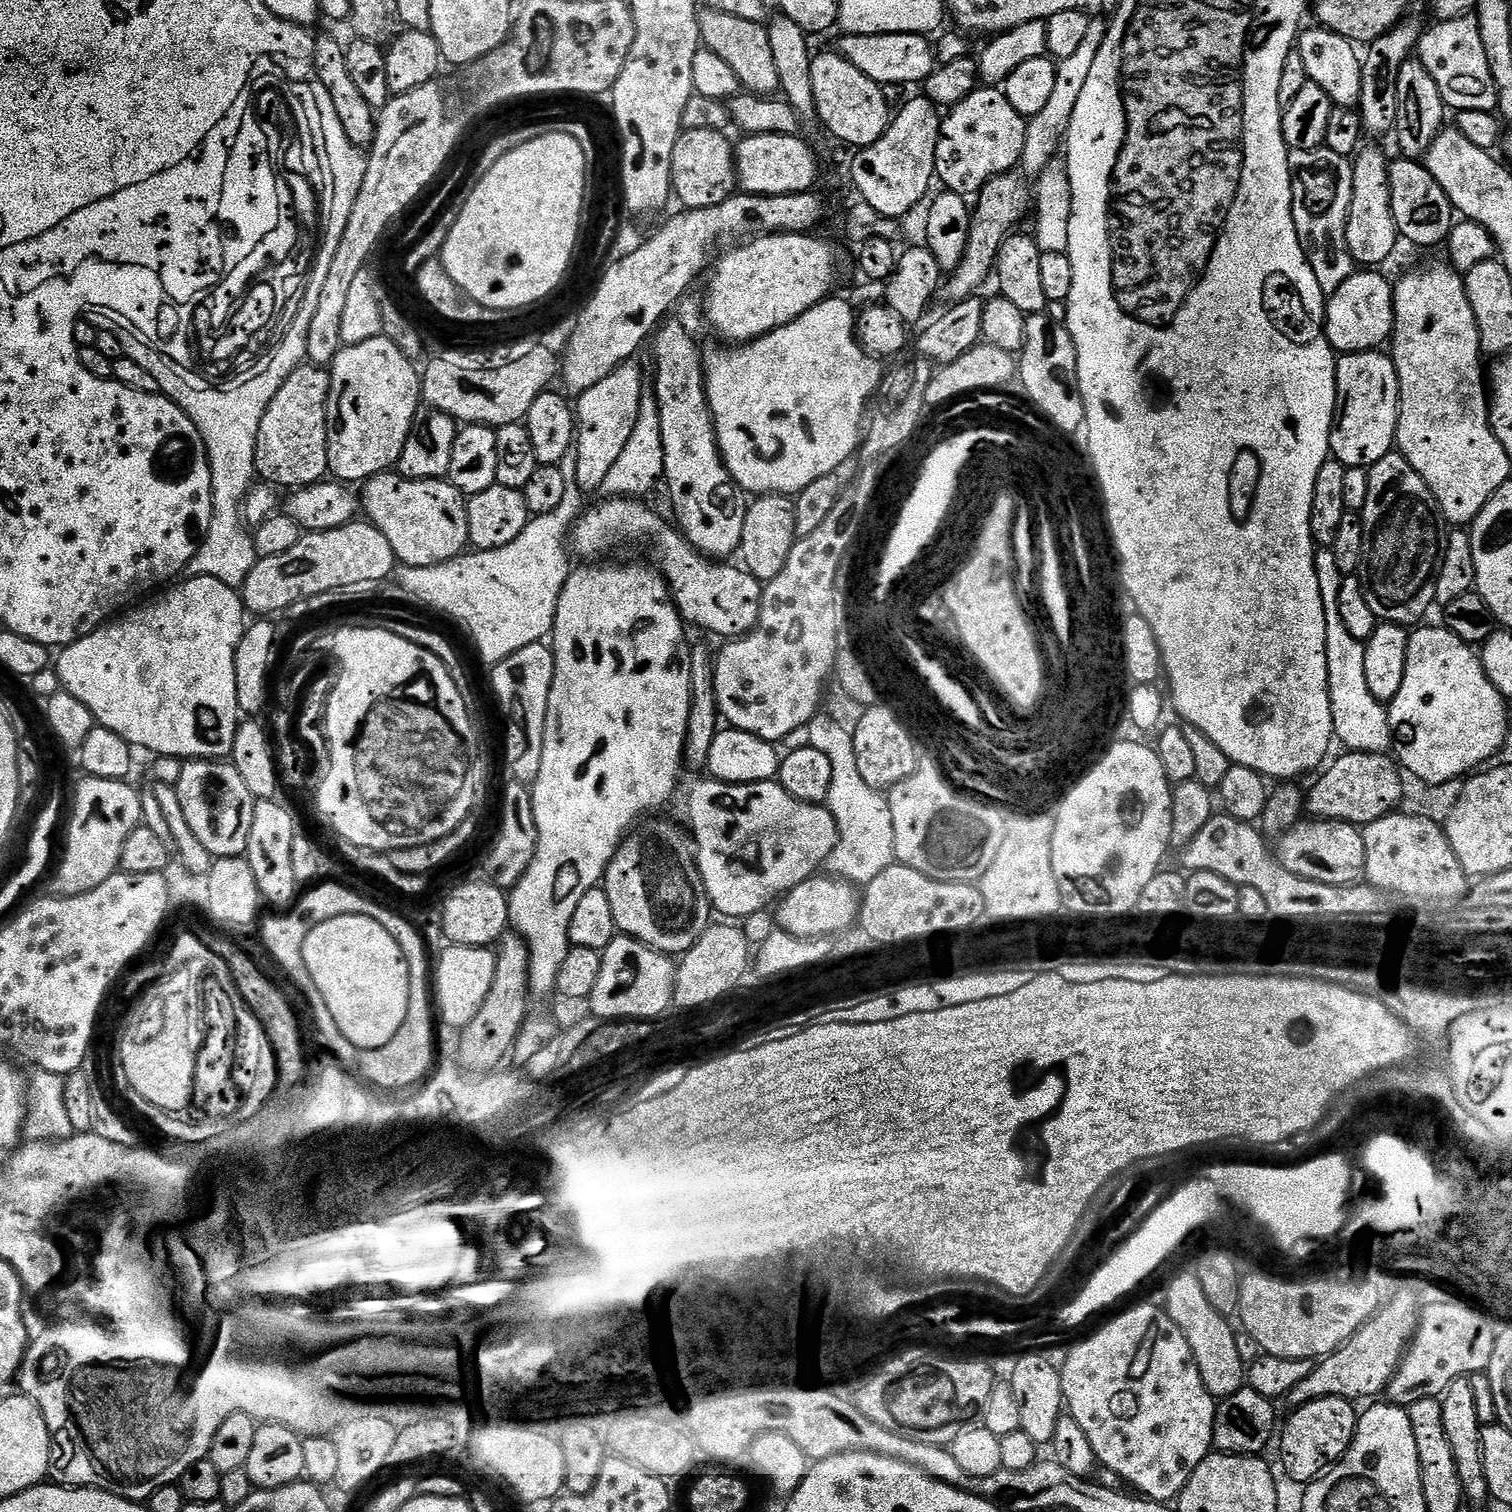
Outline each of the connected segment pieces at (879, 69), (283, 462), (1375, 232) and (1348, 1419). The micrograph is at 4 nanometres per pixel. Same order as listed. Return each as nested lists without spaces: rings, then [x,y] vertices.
[[[899,32],[898,34],[878,34],[877,36],[849,36],[839,37],[838,51],[845,56],[866,78],[870,78],[878,85],[888,84],[916,84],[923,85],[928,75],[938,67],[934,44],[927,35],[919,32]]]
[[[305,362],[287,376],[278,394],[274,394],[266,414],[262,414],[254,450],[256,474],[265,485],[280,490],[308,488],[329,475],[329,390],[329,373],[323,367]]]
[[[1361,147],[1352,160],[1352,201],[1348,211],[1346,242],[1352,259],[1360,266],[1384,266],[1396,248],[1398,233],[1392,209],[1388,169],[1390,156],[1380,148]]]
[[[1331,1396],[1299,1405],[1285,1424],[1283,1421],[1278,1444],[1280,1440],[1280,1460],[1290,1479],[1307,1486],[1348,1453],[1358,1419],[1357,1409],[1352,1408],[1355,1408],[1353,1401]]]

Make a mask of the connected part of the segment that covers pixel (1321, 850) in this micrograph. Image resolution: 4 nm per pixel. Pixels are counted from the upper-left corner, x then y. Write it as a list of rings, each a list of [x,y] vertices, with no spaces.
[[[1301,819],[1284,836],[1279,837],[1278,859],[1290,874],[1327,884],[1354,884],[1361,879],[1366,862],[1364,833],[1345,820]]]

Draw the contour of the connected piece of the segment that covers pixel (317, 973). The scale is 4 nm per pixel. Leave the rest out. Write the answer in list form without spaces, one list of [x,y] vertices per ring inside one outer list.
[[[345,914],[316,924],[305,940],[306,970],[313,978],[313,986],[317,988],[325,1006],[333,1015],[339,1033],[360,1048],[380,1048],[390,1042],[390,1038],[398,1034],[398,1026],[406,1022],[406,1010],[410,1002],[410,978],[408,963],[404,961],[400,945],[390,934],[390,930],[383,928],[374,918],[355,914]]]

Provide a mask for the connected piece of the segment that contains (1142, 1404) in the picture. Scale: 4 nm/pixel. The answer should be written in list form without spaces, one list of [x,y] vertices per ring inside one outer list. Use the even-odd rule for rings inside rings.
[[[1140,1304],[1121,1316],[1116,1316],[1105,1328],[1100,1328],[1089,1340],[1084,1340],[1068,1356],[1068,1361],[1062,1364],[1064,1377],[1064,1399],[1067,1411],[1086,1430],[1086,1438],[1090,1438],[1090,1446],[1094,1446],[1094,1454],[1101,1465],[1104,1464],[1116,1476],[1125,1480],[1129,1489],[1135,1490],[1139,1495],[1148,1497],[1149,1500],[1172,1502],[1179,1497],[1180,1491],[1190,1482],[1190,1478],[1198,1466],[1213,1451],[1214,1422],[1216,1421],[1217,1397],[1210,1394],[1202,1374],[1198,1370],[1198,1362],[1194,1356],[1194,1350],[1182,1334],[1180,1327],[1170,1319],[1163,1307],[1155,1308],[1152,1304]]]

